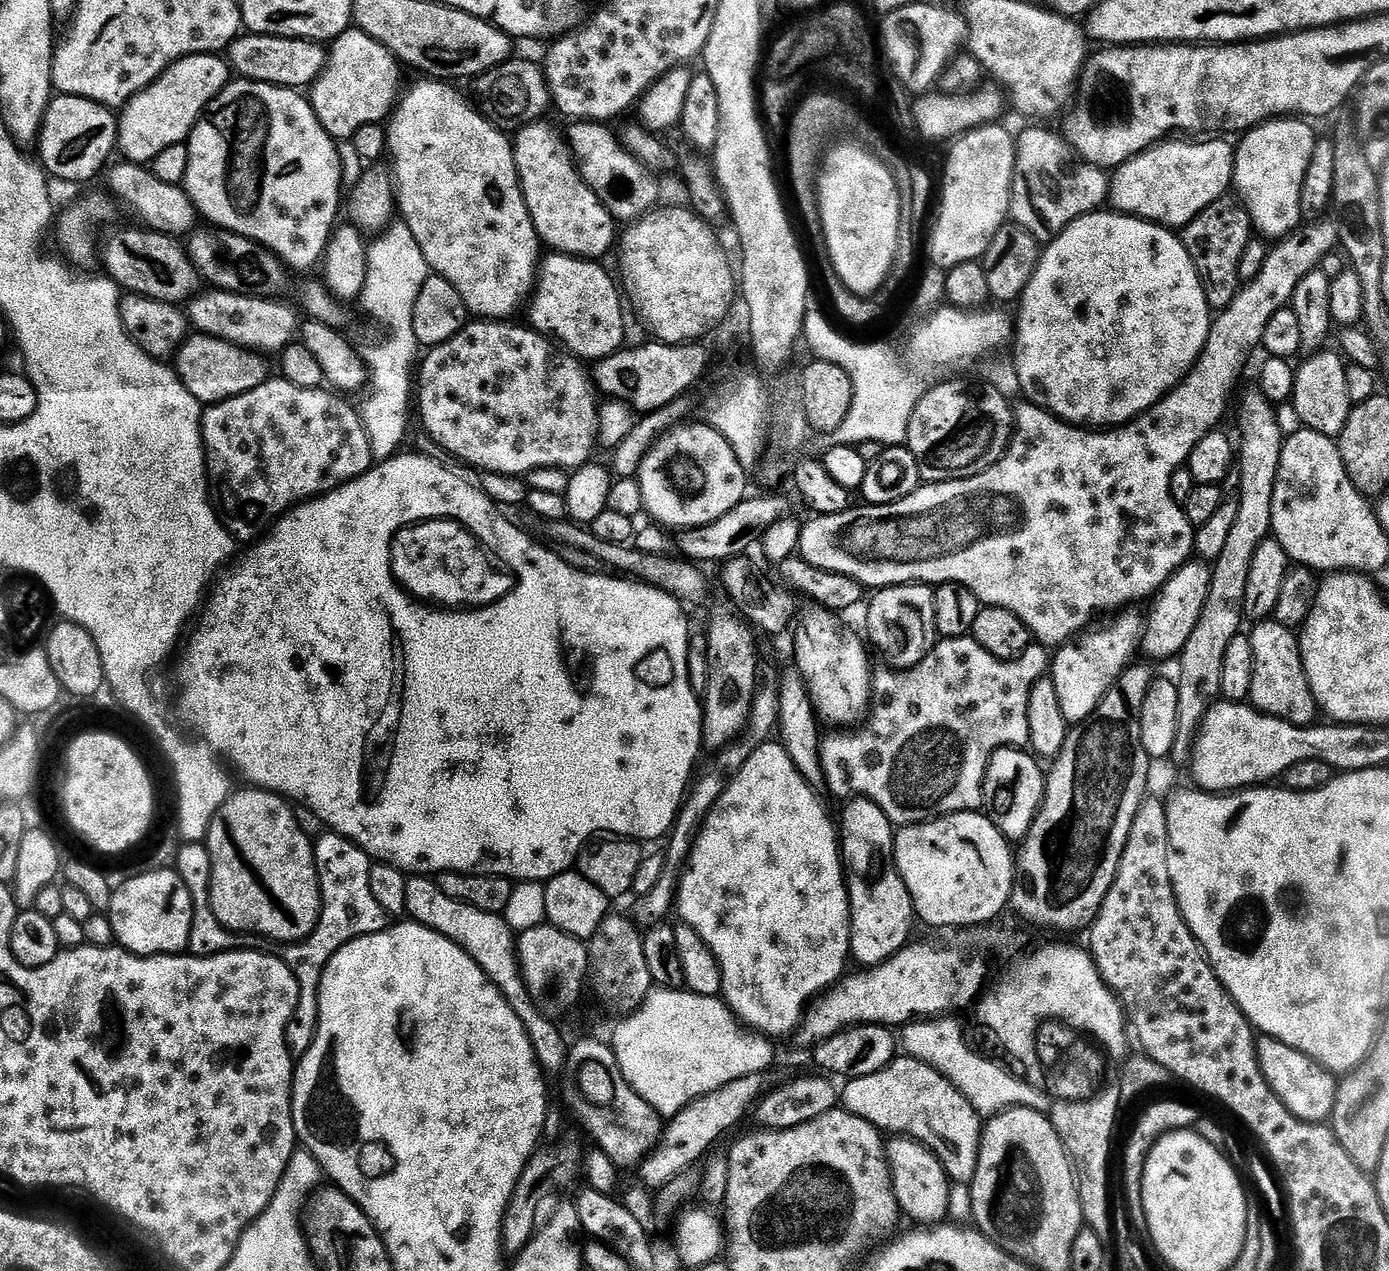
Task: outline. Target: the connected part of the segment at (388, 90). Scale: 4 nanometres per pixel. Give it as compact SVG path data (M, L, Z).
M349 27L347 32L331 41L324 71L320 73L310 88L310 103L318 122L322 122L322 126L332 135L333 140L348 142L358 130L358 126L387 121L402 96L400 71L402 71L402 65L392 55L389 48L382 46L374 38L370 38L360 28Z

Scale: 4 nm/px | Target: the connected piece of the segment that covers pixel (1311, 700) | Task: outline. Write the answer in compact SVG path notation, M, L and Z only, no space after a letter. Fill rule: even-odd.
M1276 618L1261 620L1251 629L1254 650L1254 682L1250 686L1248 700L1251 707L1265 716L1273 716L1291 724L1308 726L1318 716L1318 705L1308 685L1304 663L1300 658L1300 646L1295 631L1291 632Z

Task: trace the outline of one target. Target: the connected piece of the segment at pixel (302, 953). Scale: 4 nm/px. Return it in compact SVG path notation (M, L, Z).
M331 830L325 831L324 835L315 841L314 847L316 869L320 879L320 920L305 940L289 943L278 952L280 959L286 962L286 966L290 966L300 987L298 1006L284 1032L288 1052L293 1058L306 1054L316 1033L320 979L330 958L343 944L357 940L359 936L380 932L390 924L390 917L384 913L382 906L378 906L370 890L370 870L373 866L370 857L354 842Z

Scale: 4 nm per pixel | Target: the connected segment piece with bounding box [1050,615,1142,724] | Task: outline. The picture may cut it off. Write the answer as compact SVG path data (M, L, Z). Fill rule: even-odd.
M1134 616L1117 617L1118 619L1112 626L1098 632L1086 632L1074 641L1063 645L1053 655L1050 664L1050 675L1054 682L1055 693L1058 695L1059 708L1065 721L1069 724L1080 723L1092 713L1100 704L1101 698L1113 687L1129 665L1132 652L1136 652L1139 639L1142 635L1142 622L1140 618Z

